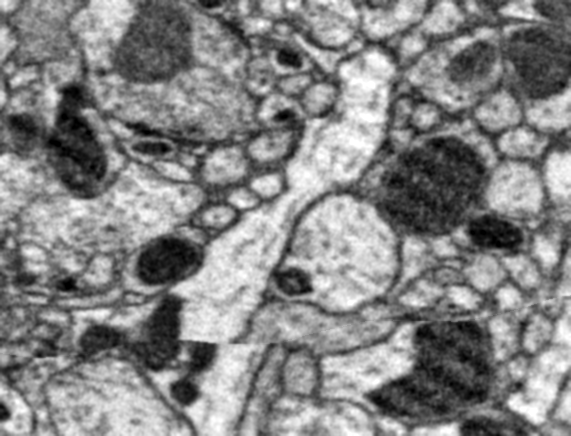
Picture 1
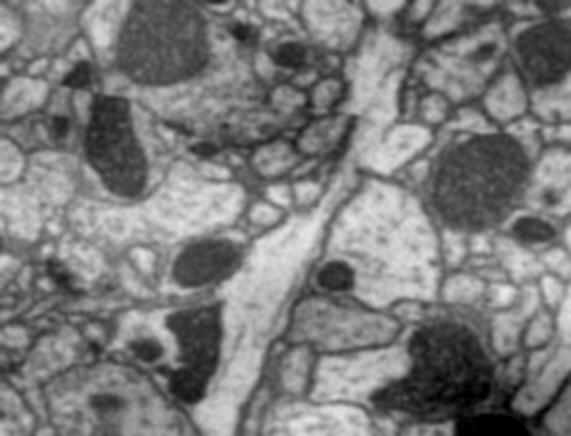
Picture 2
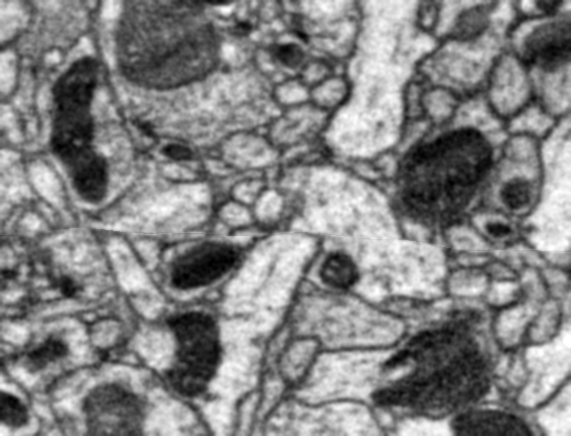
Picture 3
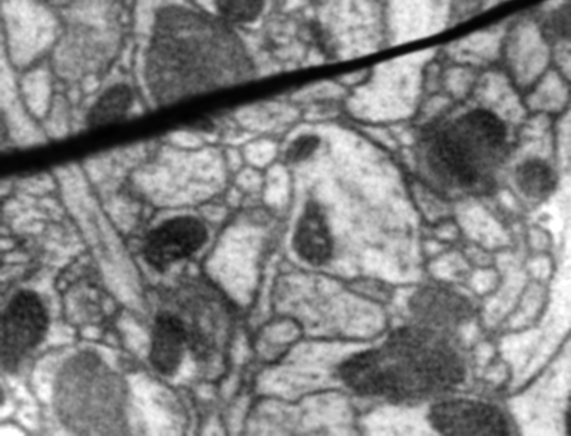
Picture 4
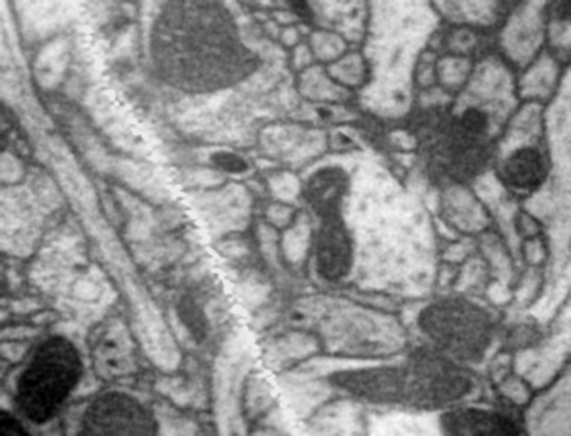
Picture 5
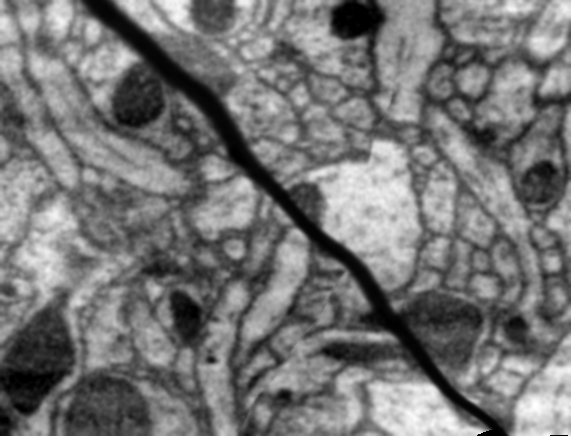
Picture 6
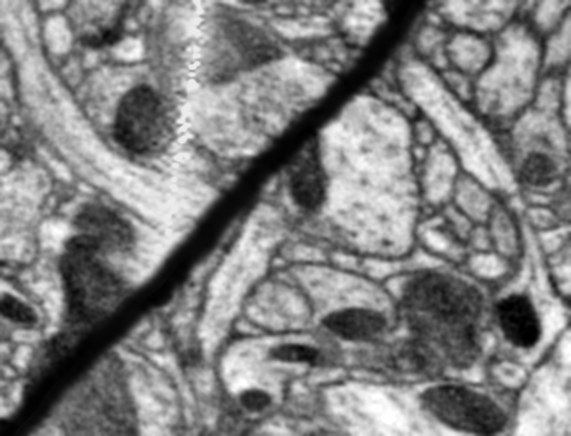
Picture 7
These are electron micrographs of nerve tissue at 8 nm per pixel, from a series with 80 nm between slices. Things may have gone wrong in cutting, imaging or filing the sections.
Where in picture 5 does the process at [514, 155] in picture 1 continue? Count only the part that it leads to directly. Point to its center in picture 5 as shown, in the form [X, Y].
[541, 80]

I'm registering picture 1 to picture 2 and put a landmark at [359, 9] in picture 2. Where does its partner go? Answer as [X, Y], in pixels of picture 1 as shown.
[357, 12]

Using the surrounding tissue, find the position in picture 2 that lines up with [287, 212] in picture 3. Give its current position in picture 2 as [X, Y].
[324, 213]

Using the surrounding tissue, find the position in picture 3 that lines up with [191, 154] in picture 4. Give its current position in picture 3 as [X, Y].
[183, 187]

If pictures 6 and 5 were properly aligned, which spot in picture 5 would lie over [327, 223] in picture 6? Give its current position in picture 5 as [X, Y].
[355, 202]

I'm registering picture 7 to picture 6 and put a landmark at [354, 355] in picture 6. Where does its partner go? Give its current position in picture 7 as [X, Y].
[324, 358]

